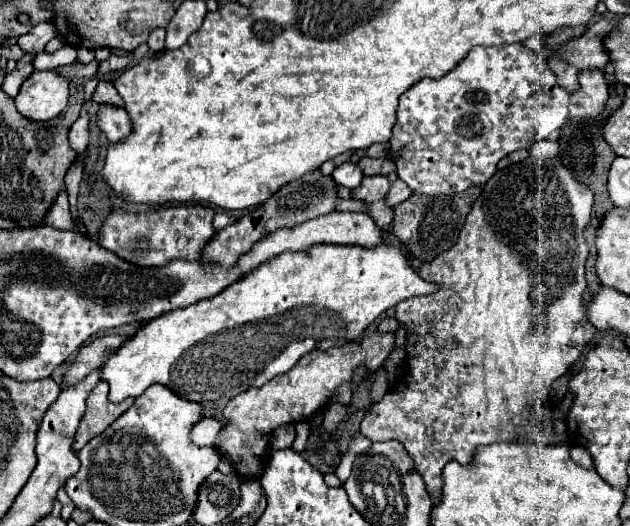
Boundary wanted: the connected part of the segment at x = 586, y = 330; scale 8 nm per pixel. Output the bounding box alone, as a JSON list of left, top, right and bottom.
[360,157,596,501]

